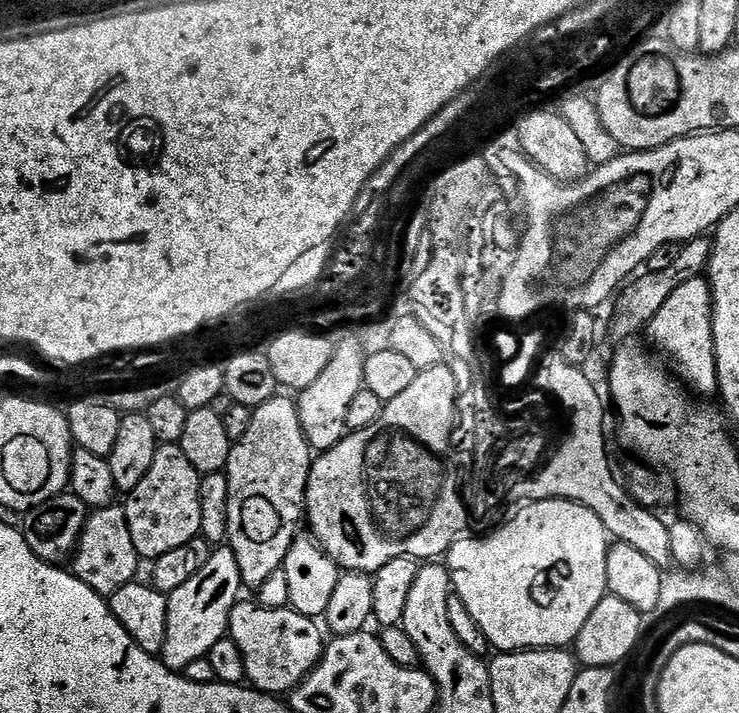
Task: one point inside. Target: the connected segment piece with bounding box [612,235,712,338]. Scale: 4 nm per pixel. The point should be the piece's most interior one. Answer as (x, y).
(638, 304)

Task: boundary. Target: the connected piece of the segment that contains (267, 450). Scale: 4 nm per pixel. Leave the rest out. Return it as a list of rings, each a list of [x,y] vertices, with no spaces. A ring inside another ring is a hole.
[[[283,394],[271,396],[262,406],[258,406],[252,413],[246,434],[242,434],[242,438],[233,443],[226,469],[230,486],[226,544],[232,549],[234,558],[238,558],[238,570],[242,574],[245,589],[261,588],[270,574],[283,569],[286,554],[301,531],[306,516],[308,479],[313,459],[314,453],[302,430],[296,400]]]

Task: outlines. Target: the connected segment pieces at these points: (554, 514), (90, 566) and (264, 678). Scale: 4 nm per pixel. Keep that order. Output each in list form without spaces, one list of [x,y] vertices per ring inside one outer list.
[[[538,500],[525,503],[509,524],[477,540],[457,539],[446,553],[454,594],[466,602],[466,610],[486,634],[489,645],[500,652],[534,648],[567,649],[576,641],[586,618],[608,592],[606,558],[610,537],[602,518],[586,506],[569,500]]]
[[[115,503],[109,508],[95,509],[84,523],[80,541],[70,560],[71,571],[99,596],[107,598],[114,594],[114,590],[122,590],[122,586],[137,579],[136,571],[140,564],[142,565],[142,558],[138,550],[134,550],[134,538],[130,538],[130,526],[126,522],[123,507]]]
[[[259,602],[236,604],[230,614],[228,631],[238,650],[242,650],[247,683],[256,691],[269,694],[295,690],[315,670],[324,653],[326,636],[319,627],[313,617],[298,614],[291,606],[268,609]]]

